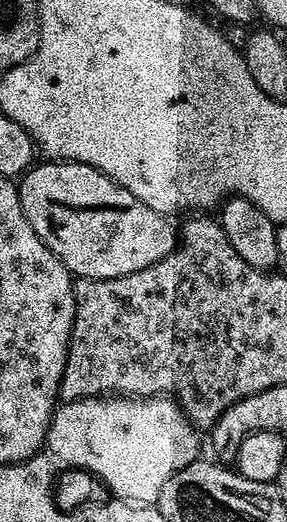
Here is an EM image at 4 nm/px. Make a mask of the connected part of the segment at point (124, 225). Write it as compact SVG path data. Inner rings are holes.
M43 161L32 166L18 180L21 209L33 225L33 233L41 237L44 245L63 262L72 276L81 279L112 279L149 269L157 261L169 257L177 246L177 227L166 215L157 213L137 201L129 189L117 185L105 173L84 163L65 163L62 161Z

